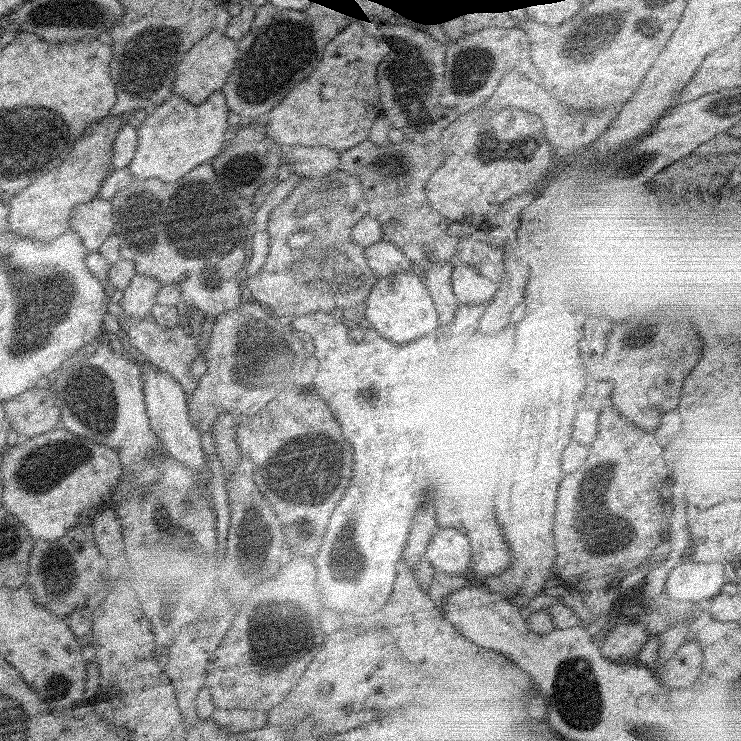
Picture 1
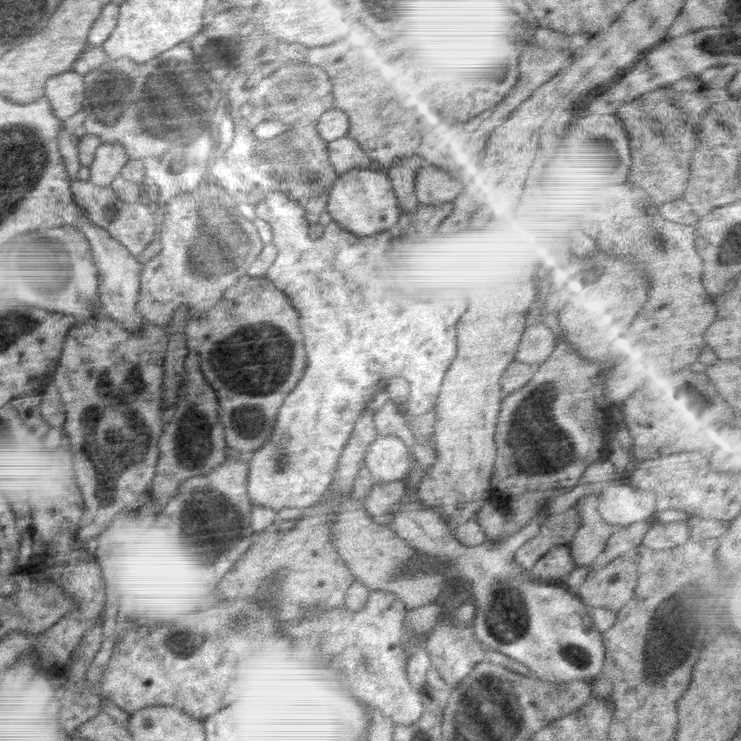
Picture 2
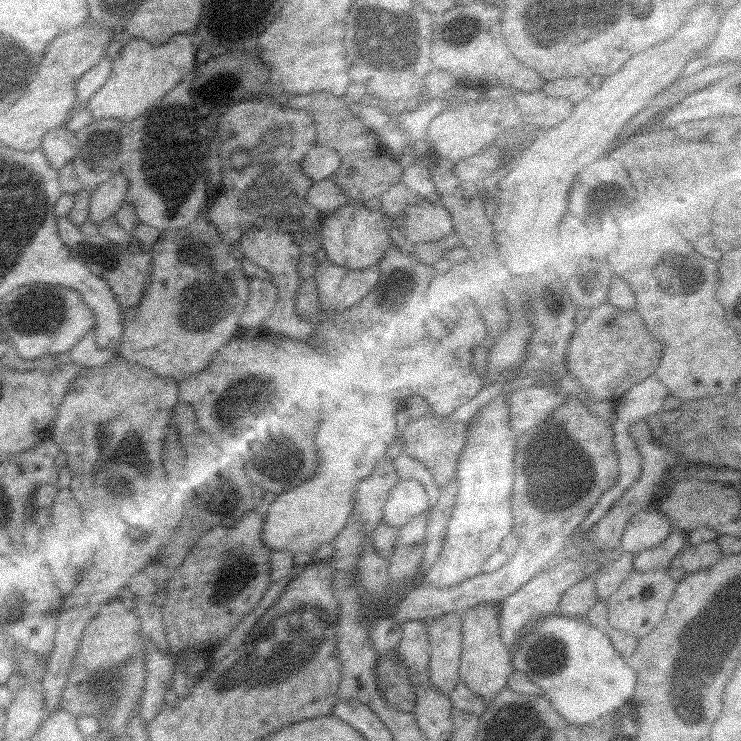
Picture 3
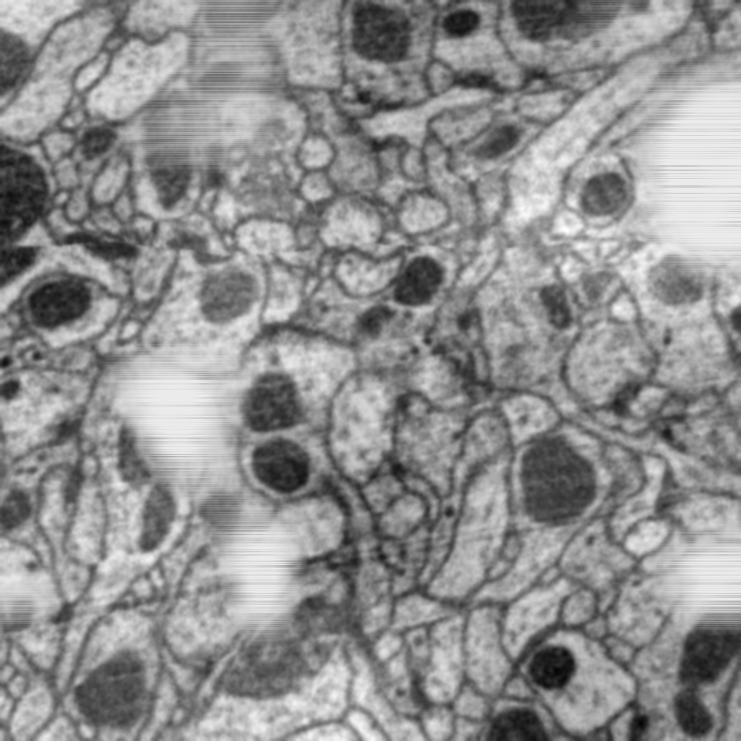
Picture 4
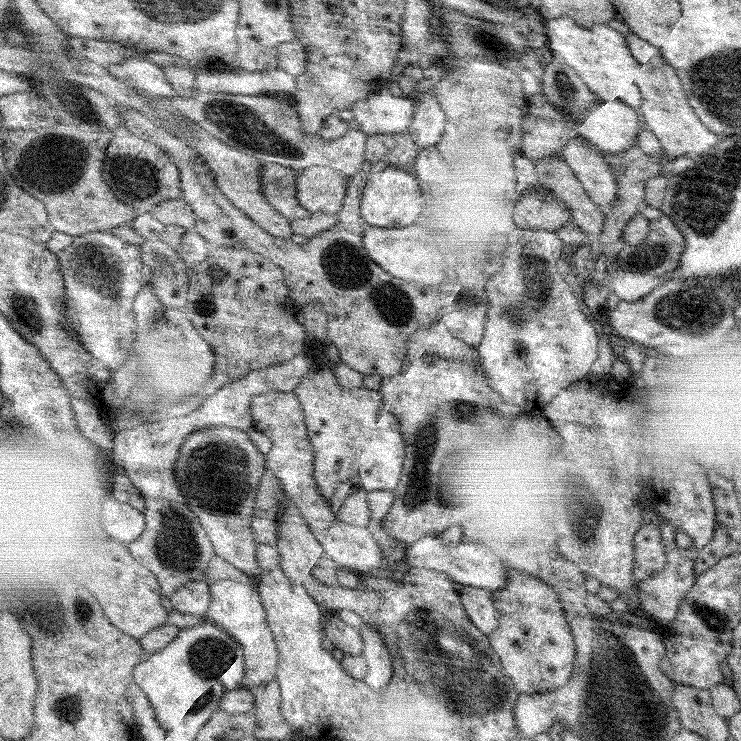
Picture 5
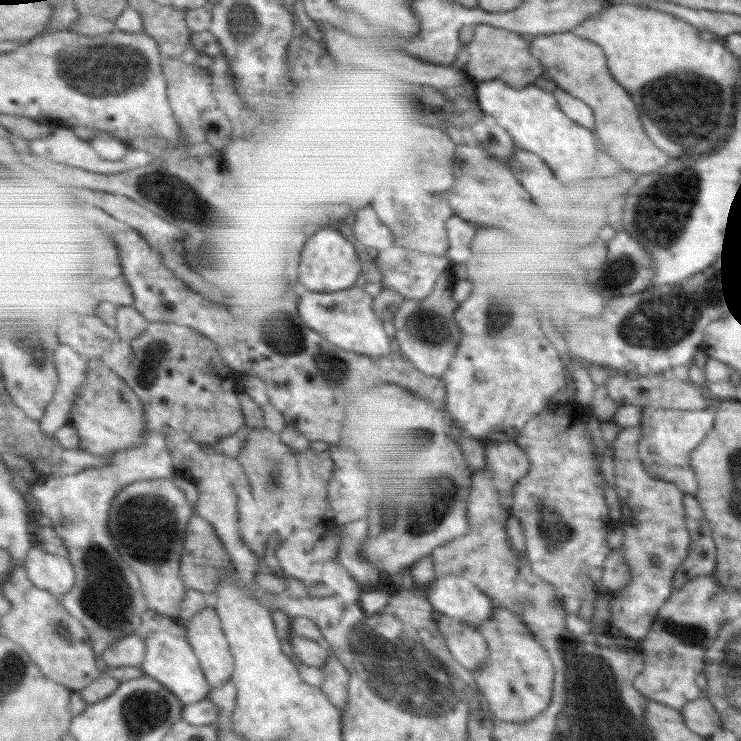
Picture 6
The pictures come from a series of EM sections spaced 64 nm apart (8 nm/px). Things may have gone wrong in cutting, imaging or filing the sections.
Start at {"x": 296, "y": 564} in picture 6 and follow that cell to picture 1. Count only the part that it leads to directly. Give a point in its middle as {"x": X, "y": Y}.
{"x": 449, "y": 552}

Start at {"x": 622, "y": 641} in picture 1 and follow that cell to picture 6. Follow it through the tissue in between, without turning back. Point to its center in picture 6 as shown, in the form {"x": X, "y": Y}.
{"x": 128, "y": 651}

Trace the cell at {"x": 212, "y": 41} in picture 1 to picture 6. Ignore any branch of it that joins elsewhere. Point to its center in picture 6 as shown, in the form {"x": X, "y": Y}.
{"x": 494, "y": 53}

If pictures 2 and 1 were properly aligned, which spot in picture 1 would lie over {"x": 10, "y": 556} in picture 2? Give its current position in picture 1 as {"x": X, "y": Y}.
{"x": 81, "y": 688}

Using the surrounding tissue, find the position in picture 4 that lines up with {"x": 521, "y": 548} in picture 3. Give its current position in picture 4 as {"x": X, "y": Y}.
{"x": 524, "y": 554}

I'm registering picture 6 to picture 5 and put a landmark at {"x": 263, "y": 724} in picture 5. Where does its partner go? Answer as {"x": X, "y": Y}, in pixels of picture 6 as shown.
{"x": 221, "y": 735}

